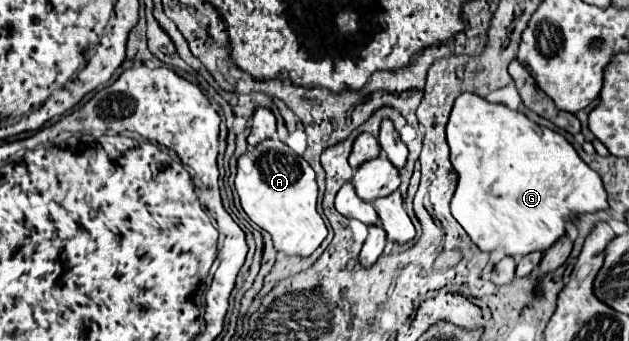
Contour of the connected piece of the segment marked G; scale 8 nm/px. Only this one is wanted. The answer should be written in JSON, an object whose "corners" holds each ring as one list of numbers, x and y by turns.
{"corners":[[461,93,455,99,447,123,447,143,451,149,451,163,457,171,451,215,481,251,489,253,501,249,511,257,545,251,565,235,563,219,607,209,607,193,601,185,601,177,577,155,573,145,561,133,541,127,527,115,511,111,505,105,489,103,475,93]]}

